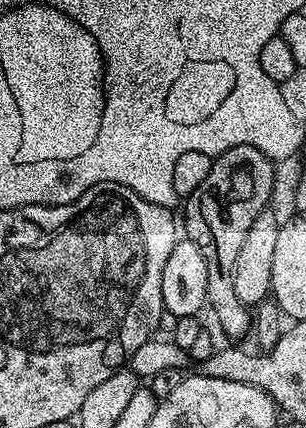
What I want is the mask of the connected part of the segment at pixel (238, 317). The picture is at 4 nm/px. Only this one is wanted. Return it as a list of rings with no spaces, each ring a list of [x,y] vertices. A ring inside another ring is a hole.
[[[252,146],[229,148],[218,155],[209,168],[209,176],[201,183],[201,188],[185,199],[187,206],[181,214],[181,226],[187,229],[186,241],[201,248],[205,256],[205,269],[209,272],[207,306],[217,314],[228,339],[248,337],[253,326],[253,314],[248,307],[237,300],[237,291],[233,288],[235,261],[241,252],[245,236],[249,236],[249,227],[260,221],[261,212],[268,209],[273,192],[276,163]]]

